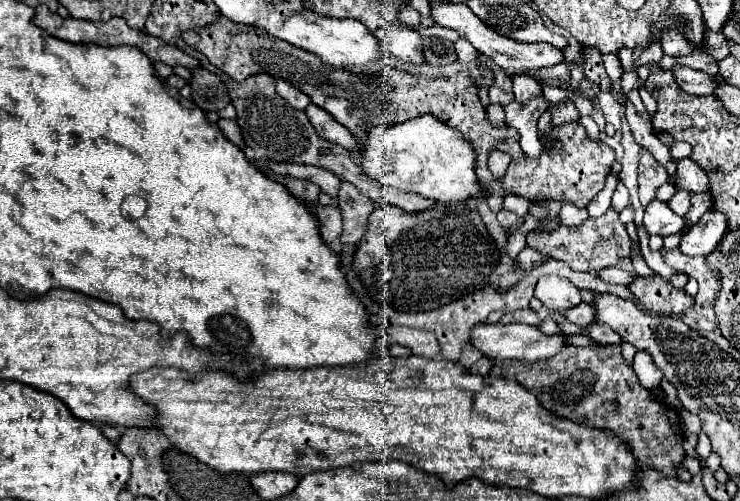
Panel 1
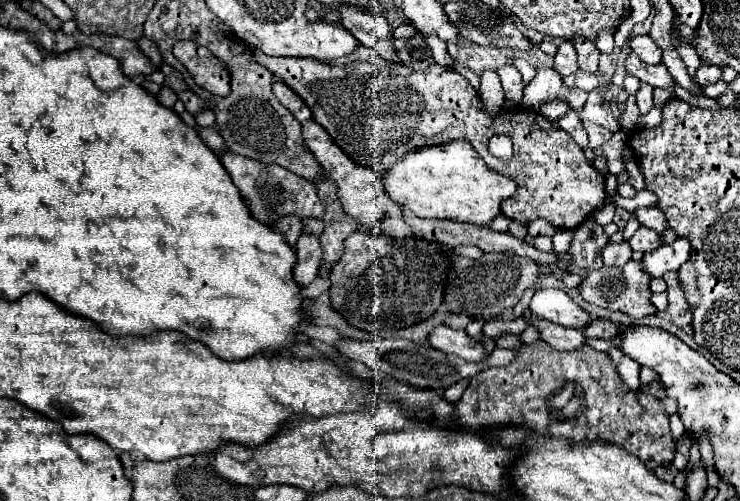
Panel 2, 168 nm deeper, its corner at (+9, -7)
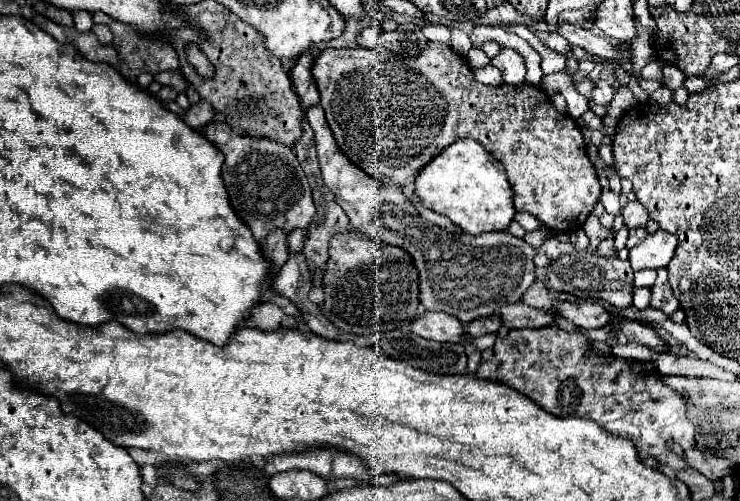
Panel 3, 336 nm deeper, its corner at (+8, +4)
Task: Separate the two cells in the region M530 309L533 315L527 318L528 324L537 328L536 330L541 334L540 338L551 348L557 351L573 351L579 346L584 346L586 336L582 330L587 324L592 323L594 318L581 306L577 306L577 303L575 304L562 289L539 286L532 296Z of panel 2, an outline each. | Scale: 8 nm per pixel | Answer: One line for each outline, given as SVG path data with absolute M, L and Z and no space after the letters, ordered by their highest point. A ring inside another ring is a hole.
M538 287L532 296L530 309L534 316L557 324L558 327L582 331L594 318L562 289Z
M529 316L527 318L529 325L537 328L540 338L547 342L551 348L557 351L573 351L573 349L584 346L586 336L580 330L558 327L557 324L549 323L548 320L538 318L538 316Z

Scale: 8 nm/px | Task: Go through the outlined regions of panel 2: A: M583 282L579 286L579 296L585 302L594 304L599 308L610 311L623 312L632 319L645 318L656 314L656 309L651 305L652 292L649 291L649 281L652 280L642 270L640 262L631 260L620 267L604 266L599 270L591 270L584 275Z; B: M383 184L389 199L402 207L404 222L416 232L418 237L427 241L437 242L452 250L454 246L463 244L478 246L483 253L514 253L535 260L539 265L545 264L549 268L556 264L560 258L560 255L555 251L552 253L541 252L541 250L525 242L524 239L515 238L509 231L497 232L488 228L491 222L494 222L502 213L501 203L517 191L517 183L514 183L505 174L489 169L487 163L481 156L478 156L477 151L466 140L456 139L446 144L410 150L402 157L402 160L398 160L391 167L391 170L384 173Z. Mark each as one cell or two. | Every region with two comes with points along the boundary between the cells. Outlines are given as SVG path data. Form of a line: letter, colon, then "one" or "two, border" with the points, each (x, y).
A: one
B: two, border (402, 209), (408, 209), (419, 217), (450, 219), (487, 227)

